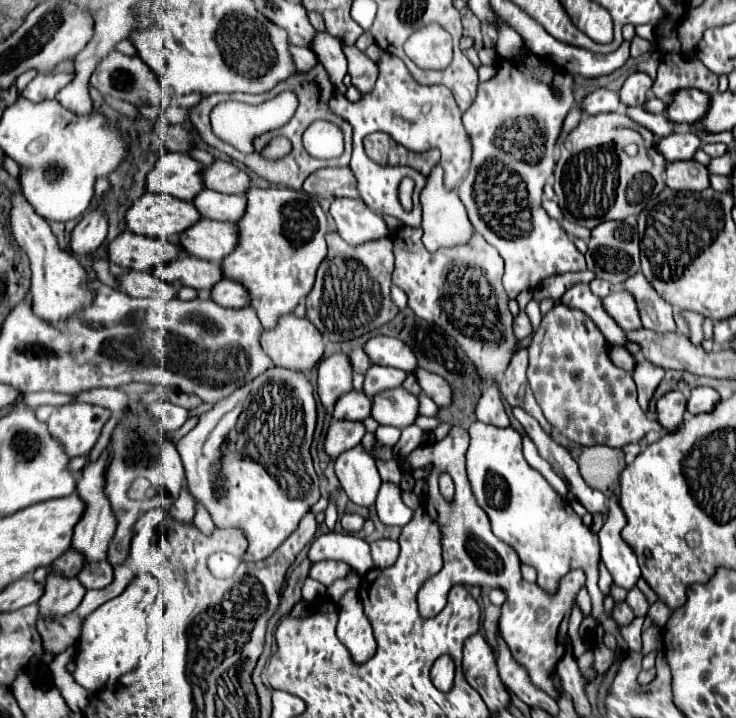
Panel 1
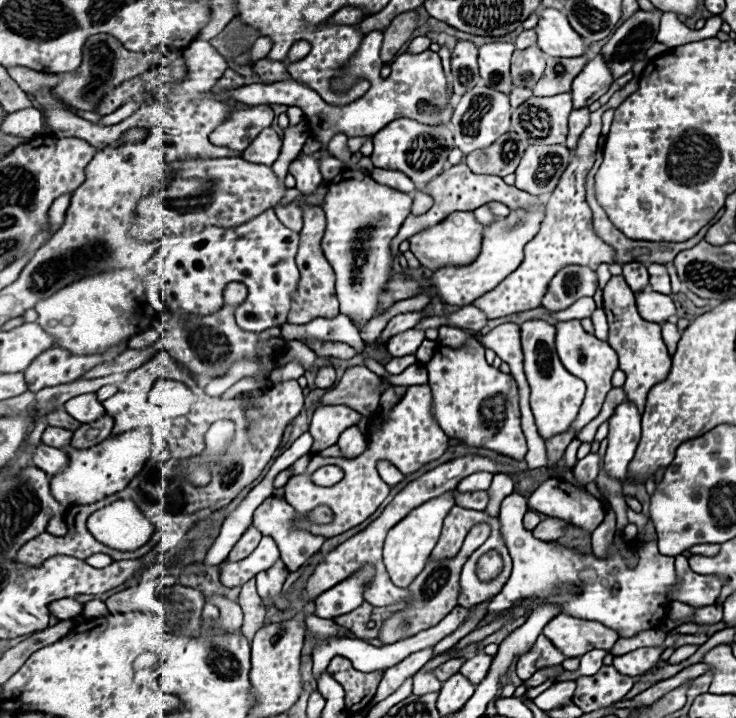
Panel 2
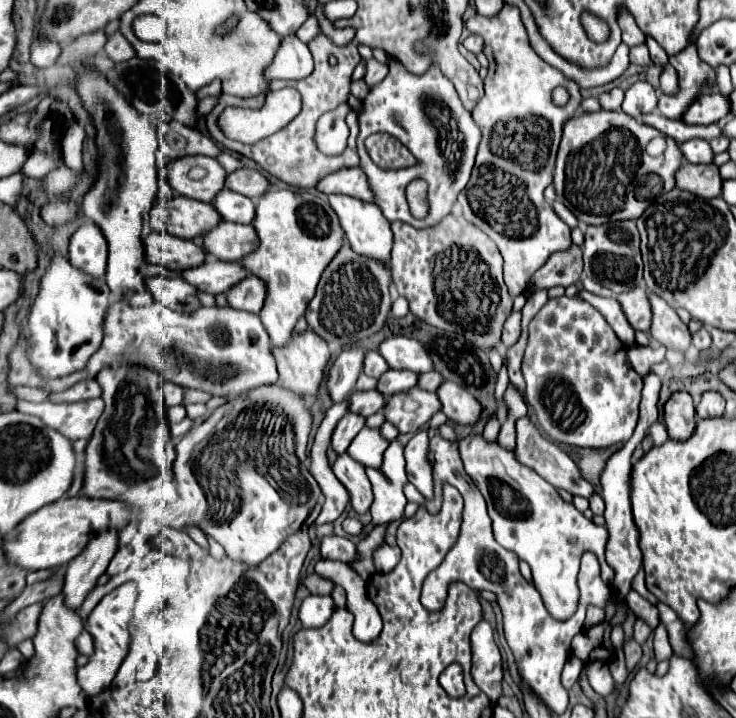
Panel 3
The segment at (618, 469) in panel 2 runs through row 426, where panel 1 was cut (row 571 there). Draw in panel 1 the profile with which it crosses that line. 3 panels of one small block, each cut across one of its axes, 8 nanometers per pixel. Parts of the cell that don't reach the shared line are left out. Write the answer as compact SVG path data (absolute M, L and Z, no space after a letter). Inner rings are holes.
M616 496L610 500L610 512L608 518L598 532L600 538L600 556L602 562L606 564L608 572L612 574L612 580L622 586L622 588L634 588L638 578L640 578L640 566L636 560L636 554L630 550L630 546L622 540L620 530L626 526L624 520L626 516L622 514L622 508L618 506Z

